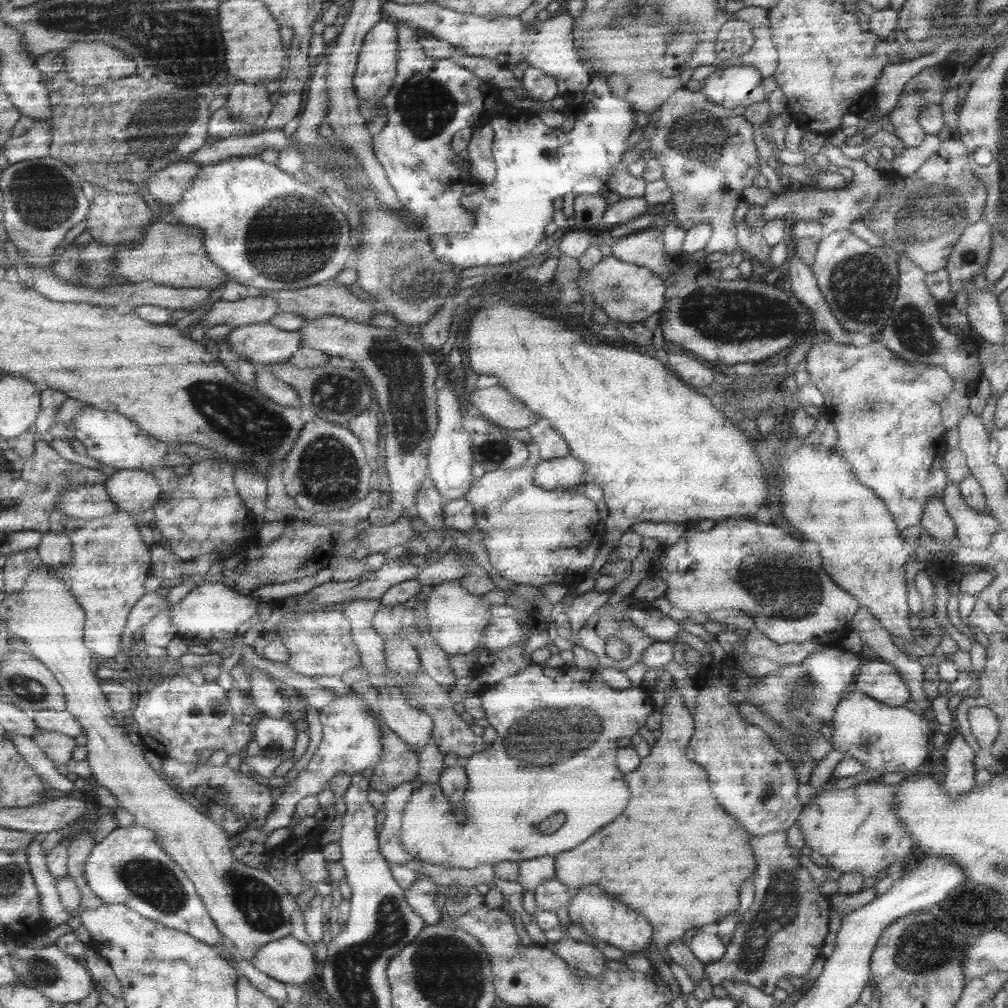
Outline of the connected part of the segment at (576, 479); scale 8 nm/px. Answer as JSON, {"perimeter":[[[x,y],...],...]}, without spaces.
{"perimeter":[[[572,455],[565,456],[564,458],[552,458],[550,460],[540,460],[535,466],[534,480],[535,483],[543,489],[548,491],[566,491],[575,488],[585,482],[588,472],[585,464],[578,458]]]}

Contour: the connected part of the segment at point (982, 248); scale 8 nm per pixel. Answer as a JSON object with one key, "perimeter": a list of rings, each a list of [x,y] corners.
{"perimeter":[[[980,216],[978,222],[963,230],[947,260],[945,268],[948,270],[952,292],[957,293],[964,283],[983,272],[991,248],[990,227]]]}

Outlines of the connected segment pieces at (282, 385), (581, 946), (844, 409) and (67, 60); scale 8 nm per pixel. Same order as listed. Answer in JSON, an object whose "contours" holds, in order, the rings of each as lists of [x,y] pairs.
{"contours":[[[[263,366],[258,371],[257,387],[260,392],[275,400],[278,404],[301,406],[300,393],[287,381],[280,380],[280,377],[273,371],[272,367]]],[[[561,939],[554,943],[554,952],[574,971],[582,970],[592,978],[602,976],[608,968],[606,957],[594,945],[573,939]]],[[[818,341],[806,356],[809,382],[822,392],[824,412],[837,432],[836,446],[832,449],[844,459],[860,484],[871,488],[892,513],[897,530],[918,526],[922,522],[925,504],[929,498],[942,498],[948,483],[943,469],[943,457],[948,450],[945,428],[941,421],[940,403],[953,391],[953,378],[946,369],[936,365],[911,363],[900,358],[884,342],[871,341],[861,347],[835,341]]],[[[78,42],[62,52],[62,56],[64,71],[81,85],[100,86],[112,79],[126,79],[138,72],[138,64],[134,60],[128,60],[122,50],[107,42]]]]}

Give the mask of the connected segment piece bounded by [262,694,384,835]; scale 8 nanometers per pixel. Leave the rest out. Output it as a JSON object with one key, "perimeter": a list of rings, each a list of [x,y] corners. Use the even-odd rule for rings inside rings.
{"perimeter":[[[339,696],[332,705],[321,712],[321,723],[324,727],[323,741],[308,768],[287,785],[282,797],[275,802],[275,811],[262,828],[269,835],[280,828],[290,828],[295,821],[300,801],[330,789],[332,780],[336,777],[342,774],[355,777],[362,774],[366,768],[376,768],[381,763],[384,750],[382,725],[372,706],[367,704],[362,696]]]}

